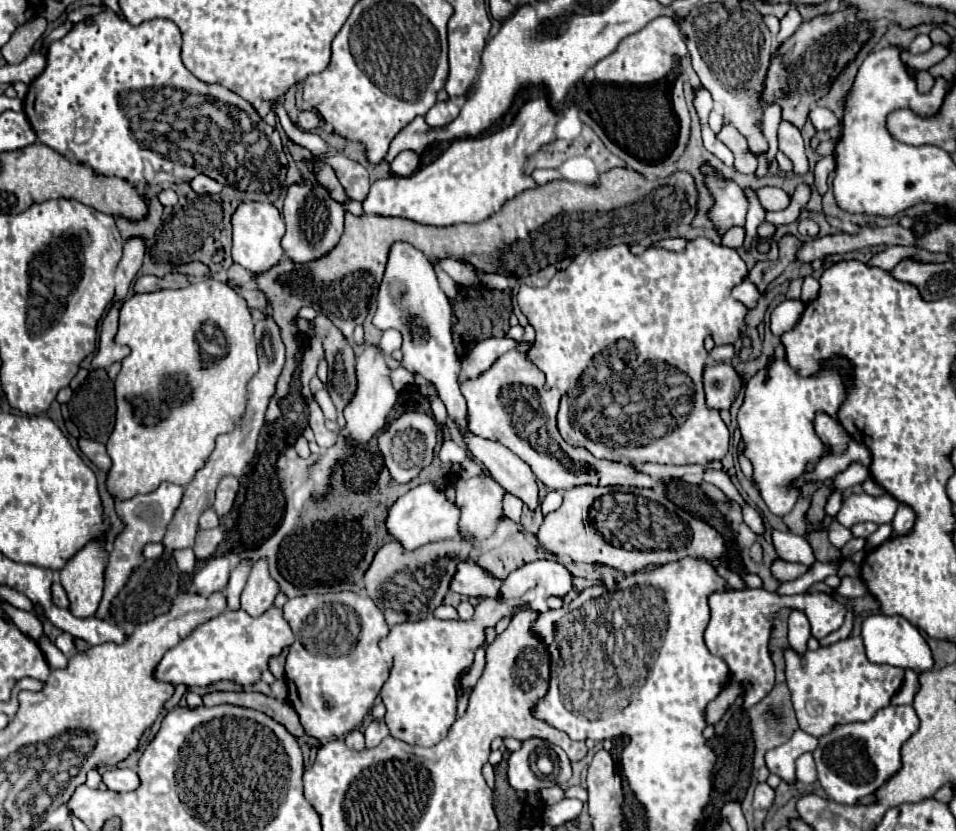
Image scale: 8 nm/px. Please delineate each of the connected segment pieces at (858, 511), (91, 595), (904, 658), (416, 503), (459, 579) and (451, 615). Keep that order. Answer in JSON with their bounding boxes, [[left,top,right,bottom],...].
[[837,493,899,527],[61,541,105,617],[861,613,933,673],[387,483,459,551],[451,559,499,597],[433,605,459,620]]

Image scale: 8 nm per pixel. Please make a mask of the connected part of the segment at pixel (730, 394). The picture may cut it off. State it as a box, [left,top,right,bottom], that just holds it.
[703,363,741,409]

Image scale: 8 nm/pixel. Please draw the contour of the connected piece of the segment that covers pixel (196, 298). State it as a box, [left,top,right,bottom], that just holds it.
[107,279,259,499]

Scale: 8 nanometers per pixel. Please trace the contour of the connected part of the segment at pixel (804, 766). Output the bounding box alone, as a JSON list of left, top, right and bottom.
[797,753,817,783]

